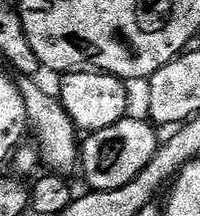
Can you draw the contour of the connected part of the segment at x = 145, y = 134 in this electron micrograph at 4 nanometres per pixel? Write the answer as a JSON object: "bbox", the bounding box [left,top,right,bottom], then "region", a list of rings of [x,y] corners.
{"bbox":[81,117,161,191],"region":[[[128,117],[117,121],[117,125],[109,125],[109,129],[90,132],[81,143],[81,171],[87,178],[87,187],[93,191],[121,189],[121,185],[129,185],[153,161],[161,146],[161,139],[154,126],[146,118]]]}

